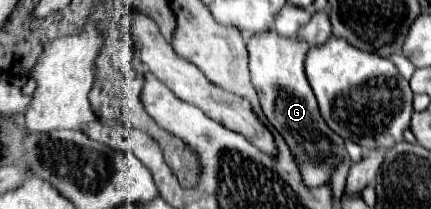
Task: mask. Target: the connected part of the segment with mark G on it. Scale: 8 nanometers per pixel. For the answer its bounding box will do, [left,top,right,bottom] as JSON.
[247,30,347,182]

